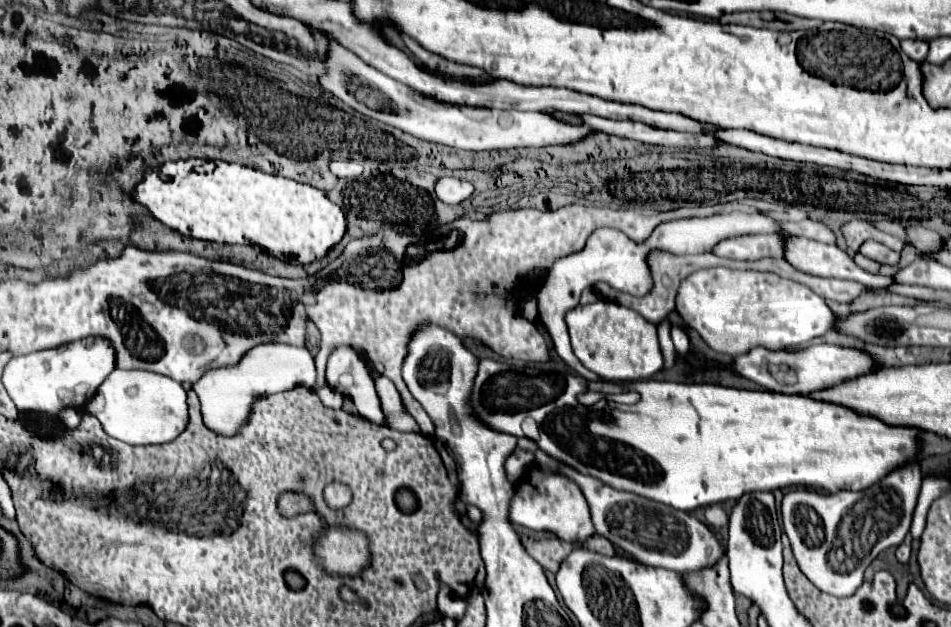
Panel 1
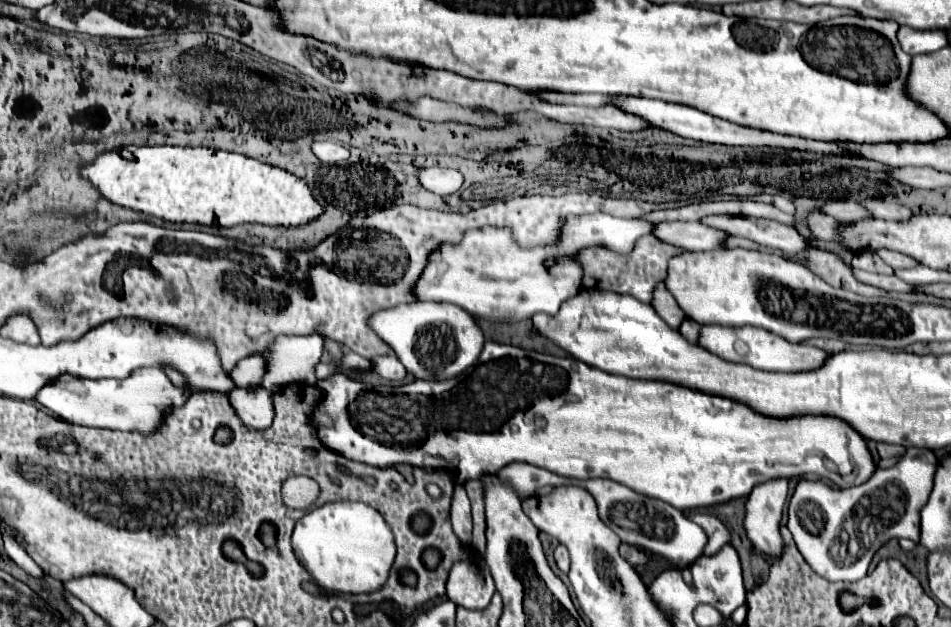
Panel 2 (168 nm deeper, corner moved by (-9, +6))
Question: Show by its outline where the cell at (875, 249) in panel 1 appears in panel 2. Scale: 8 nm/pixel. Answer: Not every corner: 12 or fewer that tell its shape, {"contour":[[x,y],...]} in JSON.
{"contour":[[879,249],[879,255],[893,269],[915,267],[917,261],[899,251]]}

